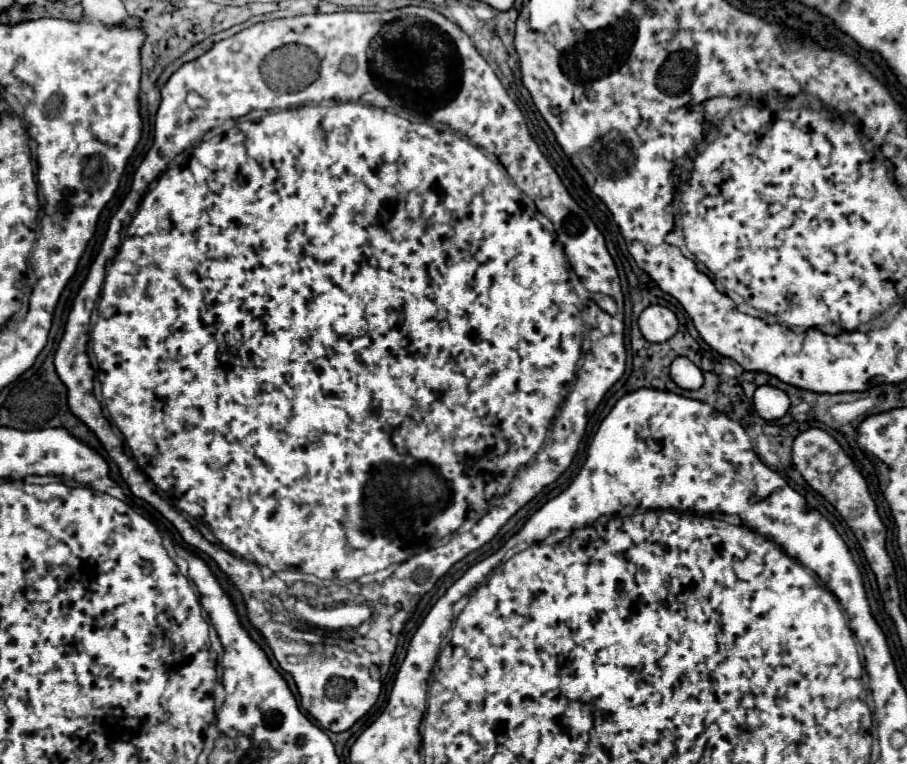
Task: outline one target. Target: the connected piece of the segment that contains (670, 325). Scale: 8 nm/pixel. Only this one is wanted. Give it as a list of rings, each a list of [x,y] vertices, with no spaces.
[[[649,305],[639,315],[639,329],[643,337],[653,343],[663,343],[665,339],[671,339],[677,327],[679,323],[677,323],[675,313],[661,305]]]

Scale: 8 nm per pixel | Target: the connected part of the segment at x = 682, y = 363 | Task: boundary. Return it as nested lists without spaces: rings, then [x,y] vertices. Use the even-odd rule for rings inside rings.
[[[677,357],[671,367],[671,377],[681,389],[699,389],[703,385],[701,371],[686,357]]]

